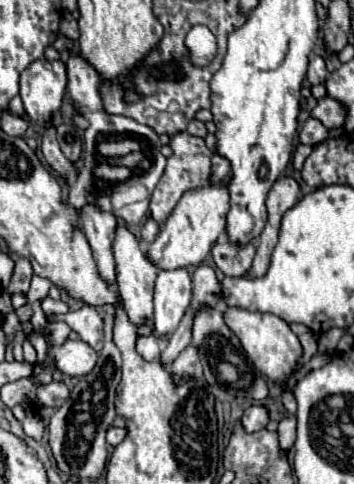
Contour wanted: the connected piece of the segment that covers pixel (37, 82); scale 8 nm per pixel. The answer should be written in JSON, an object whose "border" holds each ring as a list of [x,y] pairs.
{"border":[[[38,59],[26,67],[20,75],[20,97],[26,115],[36,123],[46,125],[62,105],[66,81],[66,65],[60,59]]]}

